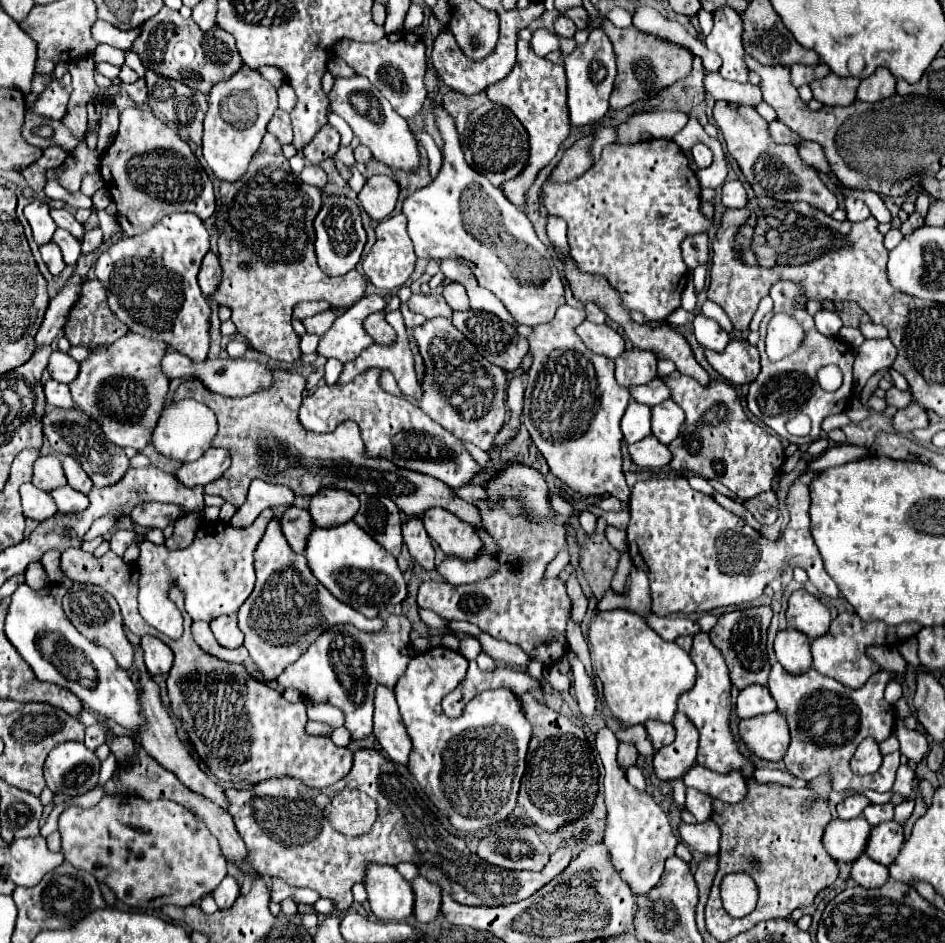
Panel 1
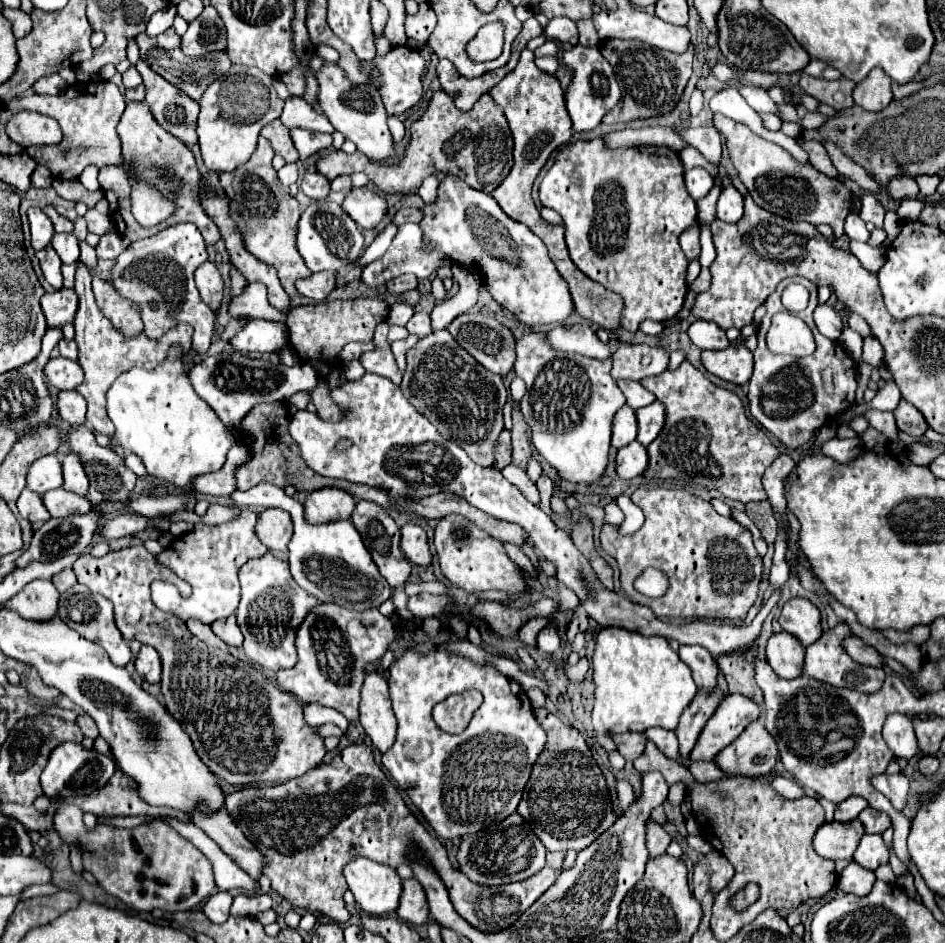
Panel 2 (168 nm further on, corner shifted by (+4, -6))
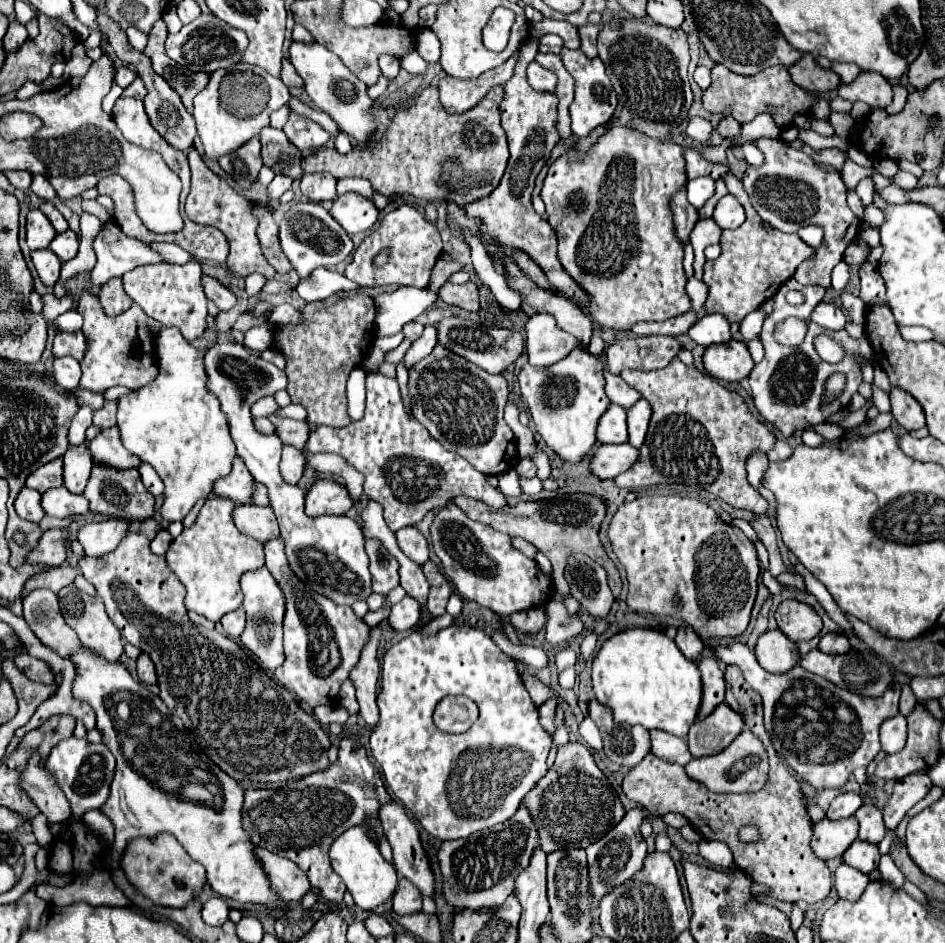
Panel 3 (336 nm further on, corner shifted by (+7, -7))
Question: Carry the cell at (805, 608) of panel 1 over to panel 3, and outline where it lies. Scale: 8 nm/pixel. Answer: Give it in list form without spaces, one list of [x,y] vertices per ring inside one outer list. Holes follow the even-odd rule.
[[[788,599],[778,605],[776,623],[778,623],[778,629],[784,635],[788,635],[794,643],[810,641],[810,639],[802,639],[802,637],[814,639],[822,629],[820,615],[808,603],[802,603],[796,599]]]

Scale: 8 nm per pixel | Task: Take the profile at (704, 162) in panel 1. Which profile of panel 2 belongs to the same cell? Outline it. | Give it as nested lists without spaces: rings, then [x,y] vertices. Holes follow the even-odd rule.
[[[693,168],[693,170],[685,172],[685,186],[687,186],[689,196],[697,202],[697,200],[705,198],[705,194],[709,194],[709,190],[713,188],[713,178],[709,176],[707,170]]]

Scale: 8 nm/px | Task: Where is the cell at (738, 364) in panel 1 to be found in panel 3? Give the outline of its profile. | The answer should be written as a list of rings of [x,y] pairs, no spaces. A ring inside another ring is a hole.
[[[744,341],[710,345],[704,353],[706,373],[718,381],[740,381],[750,375],[754,361]]]

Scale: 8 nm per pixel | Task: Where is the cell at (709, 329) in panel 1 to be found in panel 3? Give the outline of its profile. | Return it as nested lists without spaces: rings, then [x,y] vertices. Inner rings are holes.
[[[706,315],[698,319],[688,335],[702,347],[710,347],[712,343],[728,343],[730,341],[730,325],[726,323],[726,317],[722,315]]]

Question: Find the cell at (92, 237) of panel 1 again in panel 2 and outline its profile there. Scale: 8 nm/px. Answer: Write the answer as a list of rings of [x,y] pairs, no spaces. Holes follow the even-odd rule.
[[[81,262],[81,266],[77,266],[75,292],[79,296],[79,308],[75,314],[75,340],[79,344],[79,364],[85,370],[85,380],[83,380],[83,384],[77,386],[77,392],[87,400],[87,426],[91,426],[93,430],[111,438],[115,428],[107,416],[105,394],[107,394],[109,386],[113,384],[113,380],[119,374],[123,374],[125,370],[131,370],[135,366],[153,370],[155,366],[159,366],[161,360],[165,360],[169,346],[175,342],[181,344],[185,352],[189,352],[193,328],[189,324],[177,324],[177,326],[173,326],[173,330],[169,330],[165,336],[161,336],[157,340],[147,338],[145,334],[139,334],[137,338],[125,338],[97,308],[93,290],[91,290],[91,272],[87,270],[87,266],[83,262]]]

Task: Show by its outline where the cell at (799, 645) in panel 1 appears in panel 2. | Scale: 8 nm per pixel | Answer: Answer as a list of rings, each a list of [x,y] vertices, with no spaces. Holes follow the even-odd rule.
[[[789,632],[773,634],[767,640],[767,662],[781,678],[797,678],[803,674],[805,646]]]

